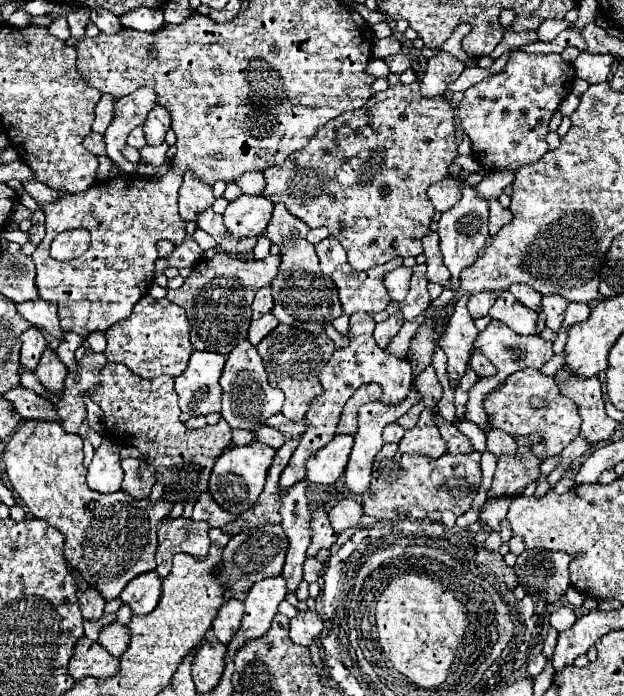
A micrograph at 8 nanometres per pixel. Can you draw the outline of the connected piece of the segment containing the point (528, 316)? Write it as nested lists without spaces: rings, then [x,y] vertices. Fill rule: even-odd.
[[[502,292],[500,298],[490,308],[490,318],[504,322],[516,334],[534,334],[536,330],[536,312],[528,312],[528,308],[520,306],[518,300],[510,292]]]

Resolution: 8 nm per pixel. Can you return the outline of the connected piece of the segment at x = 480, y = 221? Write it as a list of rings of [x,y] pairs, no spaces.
[[[458,176],[458,182],[460,182],[462,198],[448,212],[444,212],[442,218],[438,220],[440,248],[442,248],[444,264],[446,264],[446,268],[452,274],[452,278],[450,278],[452,290],[458,288],[458,284],[460,284],[460,272],[464,268],[468,268],[470,264],[474,264],[474,260],[482,252],[482,248],[486,244],[486,238],[488,238],[488,202],[484,198],[480,198],[478,192],[476,192],[476,188],[468,186],[462,176]]]

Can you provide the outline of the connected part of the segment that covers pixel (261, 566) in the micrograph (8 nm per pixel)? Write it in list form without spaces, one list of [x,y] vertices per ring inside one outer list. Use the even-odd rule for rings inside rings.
[[[268,524],[264,528],[250,528],[236,534],[224,548],[222,552],[224,562],[220,570],[216,572],[216,578],[226,586],[226,594],[224,594],[226,600],[232,598],[236,592],[248,592],[256,582],[264,578],[282,574],[286,552],[288,552],[288,538],[280,524],[274,524],[274,526]]]

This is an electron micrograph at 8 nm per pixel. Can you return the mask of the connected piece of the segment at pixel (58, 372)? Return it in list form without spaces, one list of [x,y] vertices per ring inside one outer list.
[[[48,346],[48,350],[42,354],[40,364],[36,368],[36,378],[40,378],[44,388],[52,388],[52,392],[60,396],[60,384],[64,384],[66,374],[68,368],[60,362],[58,354]]]

